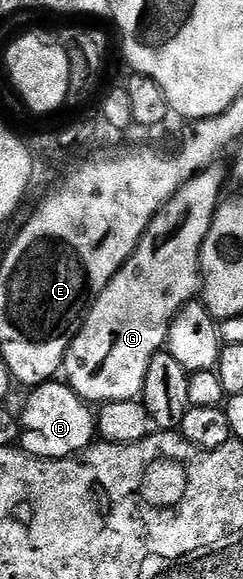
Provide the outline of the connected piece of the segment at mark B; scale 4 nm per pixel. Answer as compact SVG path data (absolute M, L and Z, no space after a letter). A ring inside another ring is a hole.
M67 382L43 383L41 387L31 388L29 395L32 396L25 401L24 412L19 412L18 415L19 450L39 459L70 459L79 456L87 447L92 446L98 431L93 408L81 399Z

